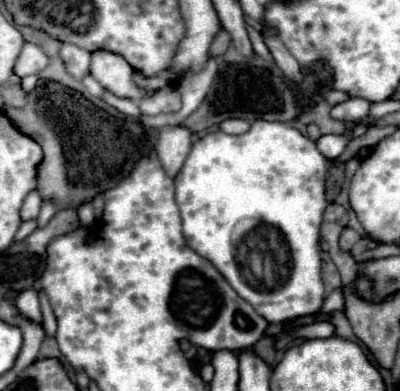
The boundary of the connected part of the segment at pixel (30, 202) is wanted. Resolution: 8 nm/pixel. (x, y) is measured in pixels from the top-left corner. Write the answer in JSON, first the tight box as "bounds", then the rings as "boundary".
{"bounds":[20,191,42,221],"boundary":[[[32,191],[32,193],[26,197],[24,205],[22,205],[22,211],[20,211],[22,221],[36,219],[36,217],[38,217],[38,211],[40,211],[40,205],[42,205],[42,197],[40,197],[36,191]]]}

